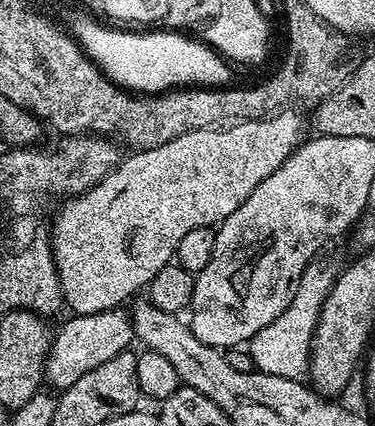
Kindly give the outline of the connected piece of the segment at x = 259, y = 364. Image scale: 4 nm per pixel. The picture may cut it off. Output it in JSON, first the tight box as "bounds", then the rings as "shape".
{"bounds":[247,260,334,379],"shape":[[[321,260],[310,262],[305,267],[288,308],[278,318],[271,320],[267,328],[263,328],[254,338],[249,339],[247,351],[253,358],[254,367],[262,374],[300,379],[308,371],[309,349],[313,343],[313,333],[317,327],[319,312],[334,281],[334,271],[329,271]]]}

